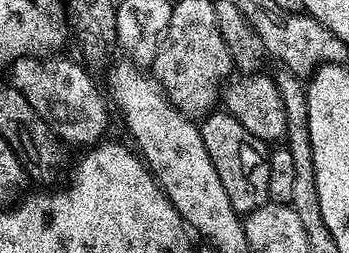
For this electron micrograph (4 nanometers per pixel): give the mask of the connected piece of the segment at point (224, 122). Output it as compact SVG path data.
M208 113L202 119L199 126L201 140L205 140L205 152L209 152L209 160L213 160L217 176L221 176L221 184L229 195L229 204L245 216L269 200L269 146L257 140L257 136L253 136L253 132L247 131L239 121L233 120L231 114L215 113Z

